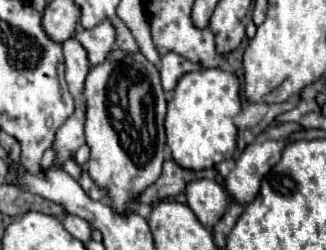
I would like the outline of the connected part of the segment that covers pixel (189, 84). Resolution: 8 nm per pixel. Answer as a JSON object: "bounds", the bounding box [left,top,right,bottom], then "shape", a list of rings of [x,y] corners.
{"bounds":[165,68,239,170],"shape":[[[201,68],[197,72],[183,74],[167,104],[165,116],[167,146],[171,148],[173,160],[187,170],[207,170],[217,166],[221,160],[231,158],[237,146],[237,128],[233,118],[239,110],[239,80],[233,72]]]}

